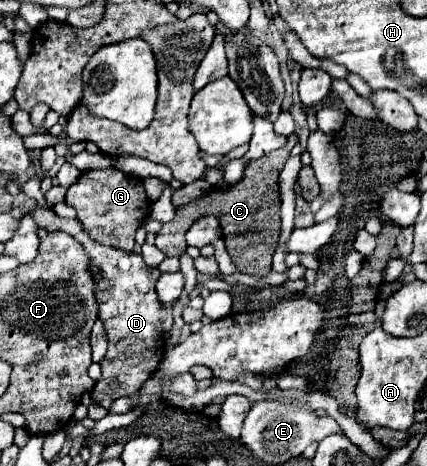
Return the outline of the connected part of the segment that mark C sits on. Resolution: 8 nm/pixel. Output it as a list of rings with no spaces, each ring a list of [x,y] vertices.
[[[297,135],[289,137],[289,143],[277,151],[271,151],[267,155],[263,155],[257,161],[251,161],[245,167],[245,177],[243,181],[239,181],[237,185],[231,185],[229,189],[211,189],[207,195],[203,195],[201,199],[193,199],[191,203],[183,205],[181,209],[177,209],[175,219],[165,223],[161,227],[161,231],[157,233],[157,241],[155,245],[167,255],[179,255],[181,253],[181,239],[185,237],[187,229],[205,215],[215,215],[221,223],[223,229],[223,239],[225,239],[225,247],[227,253],[231,255],[233,263],[237,269],[243,269],[243,265],[249,265],[249,257],[253,257],[253,277],[263,277],[271,271],[271,257],[273,251],[277,247],[277,239],[279,239],[279,207],[281,207],[281,199],[279,199],[279,173],[285,165],[285,161],[289,159],[291,147],[297,143]]]

